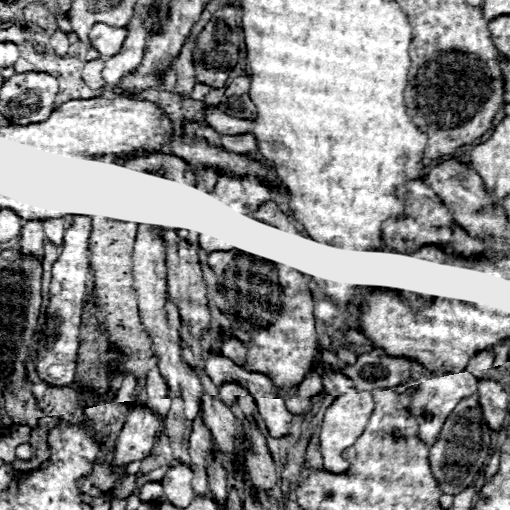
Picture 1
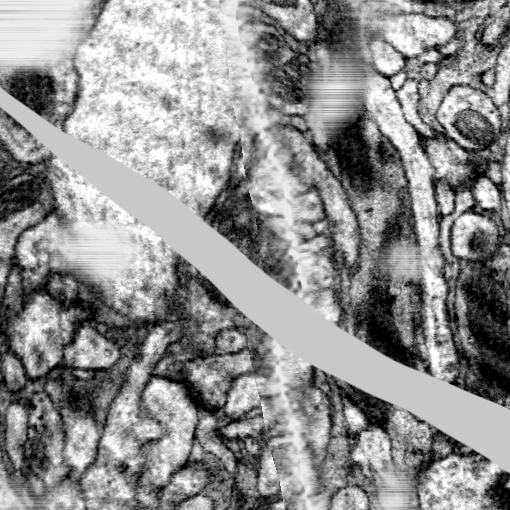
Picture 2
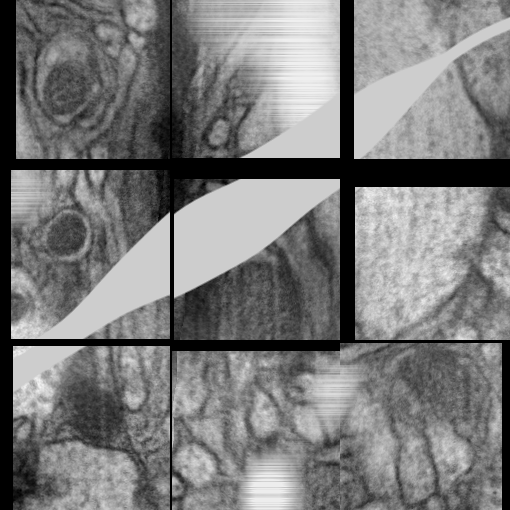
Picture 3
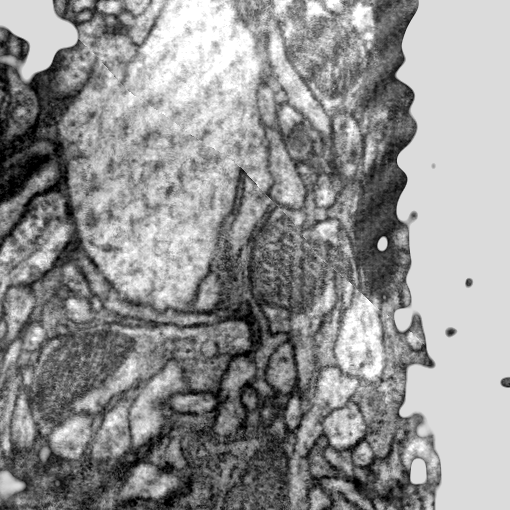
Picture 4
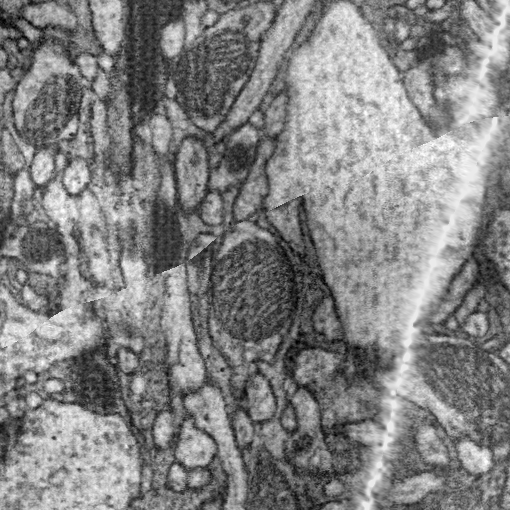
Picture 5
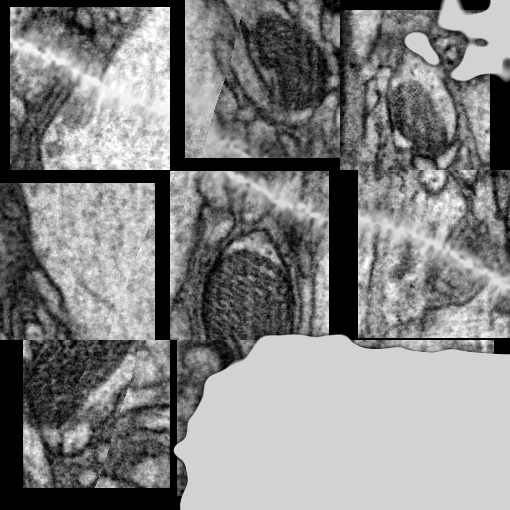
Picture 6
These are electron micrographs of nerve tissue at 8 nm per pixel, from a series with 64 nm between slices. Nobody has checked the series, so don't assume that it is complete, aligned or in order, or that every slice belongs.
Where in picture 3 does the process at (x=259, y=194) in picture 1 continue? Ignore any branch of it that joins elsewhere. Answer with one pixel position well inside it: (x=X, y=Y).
(x=256, y=133)

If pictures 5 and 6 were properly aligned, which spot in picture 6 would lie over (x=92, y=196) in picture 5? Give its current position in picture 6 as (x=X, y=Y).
(x=416, y=197)

